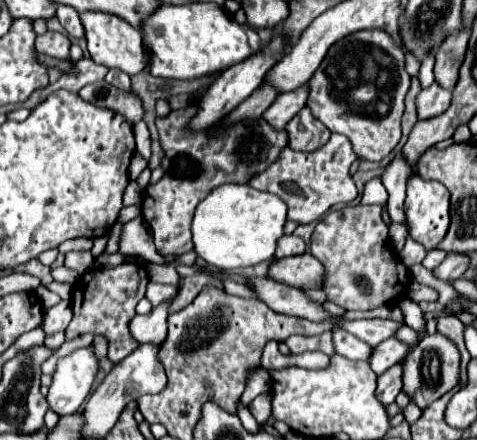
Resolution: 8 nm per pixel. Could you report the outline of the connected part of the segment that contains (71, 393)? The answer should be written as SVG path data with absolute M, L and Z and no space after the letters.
M92 345L80 347L70 355L60 357L46 397L50 409L58 415L76 413L92 391L98 367L100 361L94 355Z

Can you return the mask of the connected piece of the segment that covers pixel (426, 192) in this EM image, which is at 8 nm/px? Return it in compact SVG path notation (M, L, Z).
M414 175L408 181L406 201L404 201L404 213L408 223L408 233L414 241L424 245L426 251L432 251L438 247L438 243L444 239L450 227L450 193L448 189L438 181L426 181Z

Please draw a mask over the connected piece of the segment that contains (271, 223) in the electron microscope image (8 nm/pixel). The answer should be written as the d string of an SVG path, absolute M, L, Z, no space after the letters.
M226 183L210 191L196 207L192 221L192 243L198 257L216 269L252 267L270 261L276 251L276 241L282 237L286 223L286 205L268 191L258 191L244 183Z

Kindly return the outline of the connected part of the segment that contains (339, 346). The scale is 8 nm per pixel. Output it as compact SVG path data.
M336 327L332 329L332 343L334 343L334 351L346 359L352 361L366 361L372 347L364 345L364 341L360 341L358 337L354 337L352 333Z

